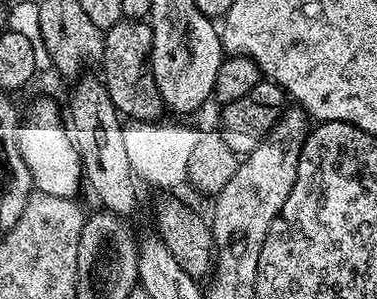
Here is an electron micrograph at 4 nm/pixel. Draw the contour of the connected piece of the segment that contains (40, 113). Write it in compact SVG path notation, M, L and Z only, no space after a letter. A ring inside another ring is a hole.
M37 101L29 109L29 118L24 118L17 131L19 151L31 171L36 192L56 197L76 198L83 189L81 157L73 143L70 130L53 101ZM62 121L62 122L61 122Z

